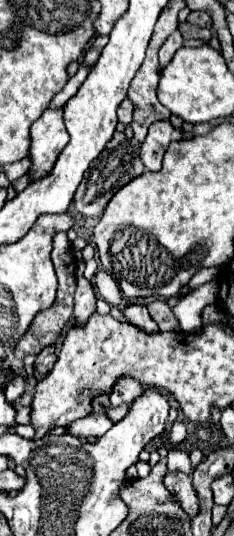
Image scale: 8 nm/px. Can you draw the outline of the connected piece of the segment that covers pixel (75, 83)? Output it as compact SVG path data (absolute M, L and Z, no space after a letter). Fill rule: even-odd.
M80 64L80 70L68 80L68 84L64 86L64 92L60 92L54 100L52 100L52 104L50 106L62 106L62 104L66 104L66 100L70 100L72 98L72 94L80 88L80 84L82 84L82 80L86 80L86 76L88 76L88 72L92 70L92 66L88 66L88 64Z

